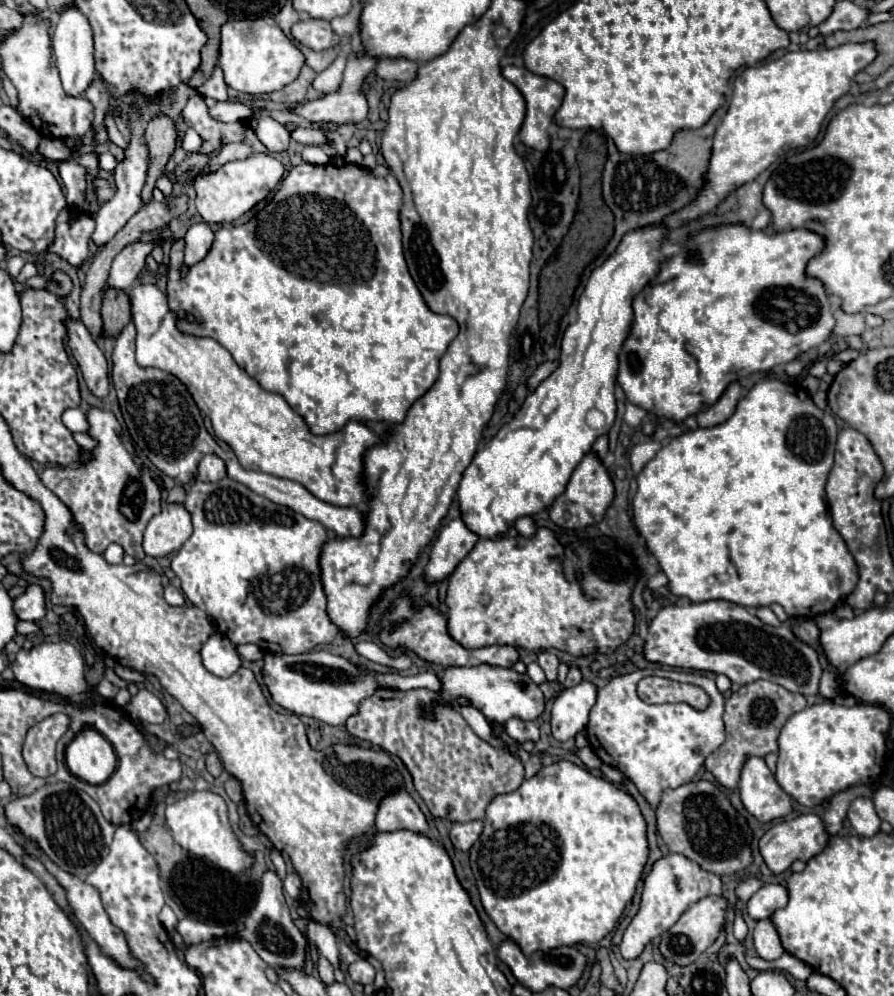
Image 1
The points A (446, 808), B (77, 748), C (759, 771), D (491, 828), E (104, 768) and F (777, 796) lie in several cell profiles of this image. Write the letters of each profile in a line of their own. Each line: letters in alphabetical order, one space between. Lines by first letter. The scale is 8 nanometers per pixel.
A
B E
C F
D

